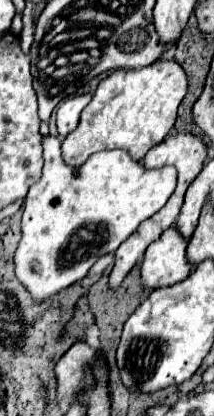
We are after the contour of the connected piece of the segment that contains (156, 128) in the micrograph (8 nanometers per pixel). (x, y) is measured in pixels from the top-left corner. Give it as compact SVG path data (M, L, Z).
M171 59L155 61L143 69L113 71L99 83L93 99L89 93L73 95L57 107L57 131L61 139L65 137L61 143L63 161L71 167L79 167L93 153L103 149L125 149L135 161L141 161L151 147L155 147L169 135L177 119L177 107L185 93L185 71Z

